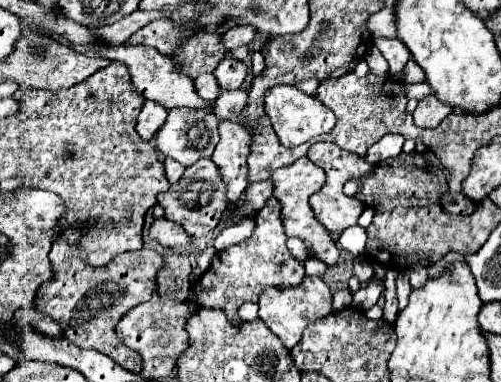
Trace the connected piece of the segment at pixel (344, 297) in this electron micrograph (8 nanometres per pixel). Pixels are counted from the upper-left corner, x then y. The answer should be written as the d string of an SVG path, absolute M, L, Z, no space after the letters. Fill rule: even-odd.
M340 290L340 292L336 292L332 302L334 302L334 304L332 304L332 312L340 312L340 310L348 308L348 306L352 304L352 294L350 294L350 290Z

